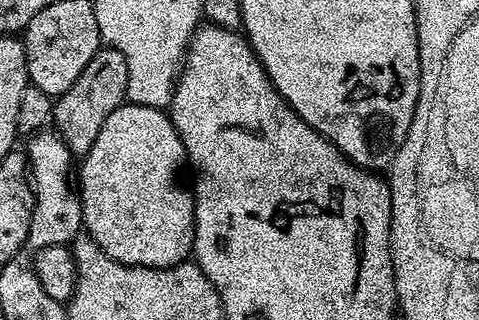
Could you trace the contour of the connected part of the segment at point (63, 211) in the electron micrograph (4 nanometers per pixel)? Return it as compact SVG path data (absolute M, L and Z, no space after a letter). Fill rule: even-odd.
M51 129L35 132L25 147L27 166L31 176L31 191L35 194L33 221L29 229L27 247L32 252L43 247L67 245L80 234L83 214L76 188L73 186L73 156L63 138Z

